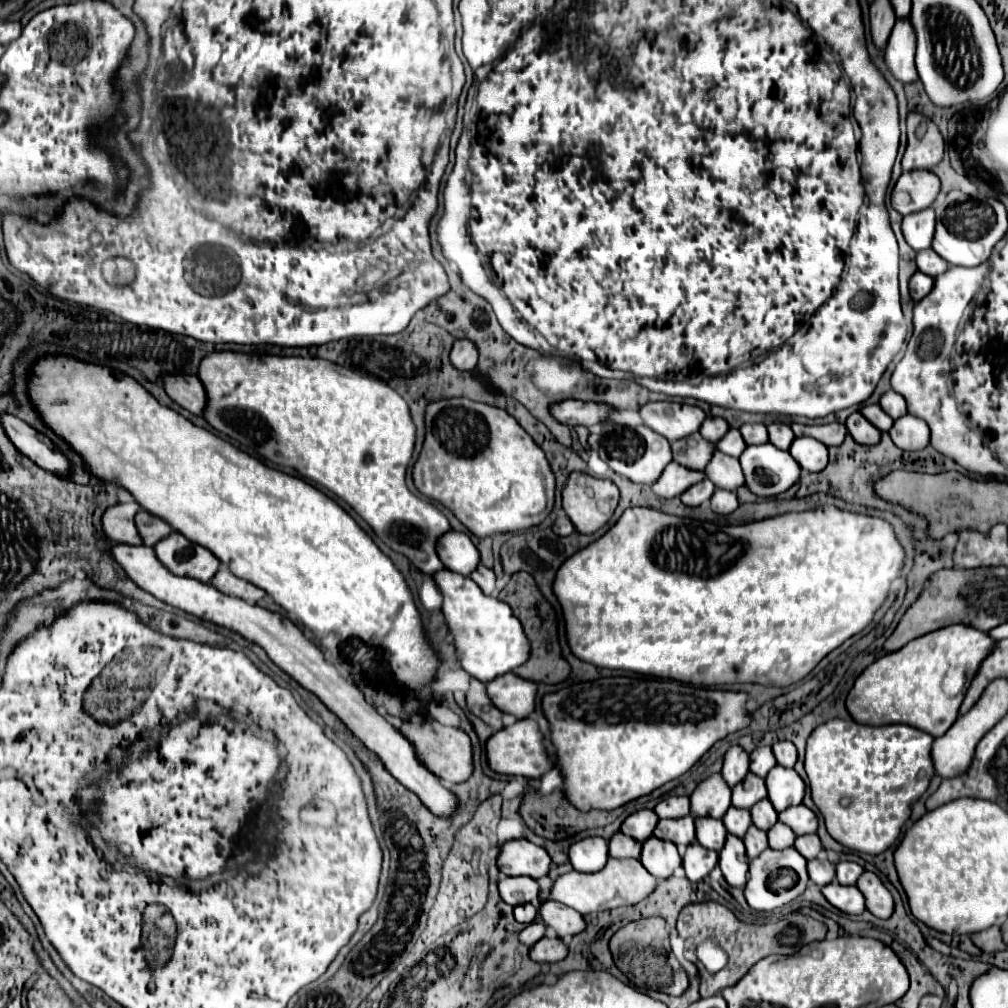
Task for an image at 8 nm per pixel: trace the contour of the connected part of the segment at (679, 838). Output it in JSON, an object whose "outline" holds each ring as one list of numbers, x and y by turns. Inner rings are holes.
{"outline":[[687,815,687,817,681,817,681,819,659,819,653,835,659,837,659,839,671,841,677,847,687,847,689,843,695,841,693,817]]}

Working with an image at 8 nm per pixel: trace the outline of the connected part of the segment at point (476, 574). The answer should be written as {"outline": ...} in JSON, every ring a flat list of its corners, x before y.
{"outline":[[479,565,471,575,469,575,485,595,491,595,491,591,495,589,495,575,491,569,487,569,485,565]]}

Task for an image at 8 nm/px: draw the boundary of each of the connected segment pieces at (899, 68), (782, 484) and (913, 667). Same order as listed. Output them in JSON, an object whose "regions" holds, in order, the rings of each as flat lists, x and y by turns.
{"regions":[[[899,17,889,43,887,43,887,51,885,51,885,59,889,69,893,71,893,75,901,81,901,83,911,83,917,79,917,69,915,69,915,29,911,19,903,19]],[[773,443,749,445,741,455,745,485,759,497,773,497,787,491,799,479,799,463,789,451,773,447]],[[949,625,917,637,899,651,883,655,857,677,847,695,847,711,863,725,905,723,941,737,957,719,965,689,993,645,987,633,965,625]]]}

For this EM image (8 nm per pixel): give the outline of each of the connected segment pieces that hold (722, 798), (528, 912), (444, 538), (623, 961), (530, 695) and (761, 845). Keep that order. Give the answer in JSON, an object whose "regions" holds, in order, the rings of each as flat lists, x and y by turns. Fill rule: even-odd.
{"regions":[[[715,773,701,781,691,793,691,815,693,817,715,817,721,819,731,807,731,787,725,783,721,773]],[[523,903,523,905,515,907,515,919,519,923,529,925,529,923,535,921,535,917,537,917,537,907,533,903]],[[451,529,449,533,441,535,437,539,437,555,447,569,459,575,469,575,473,567,479,565,479,551,463,531]],[[661,917,639,919,621,927,611,937,611,953,613,953,615,965,627,975,627,979,637,989,659,989,669,995,683,995,689,985,685,969,681,967,681,963,675,959,671,951,665,919]],[[515,673,499,675,487,683,489,701,501,709,501,713,509,713,517,719,525,719,535,709,535,689,535,683,529,683]],[[755,825,749,827,749,831,743,837,743,843,747,847,747,855,749,859,755,859,759,853,763,853,767,849,767,833,757,829]]]}

